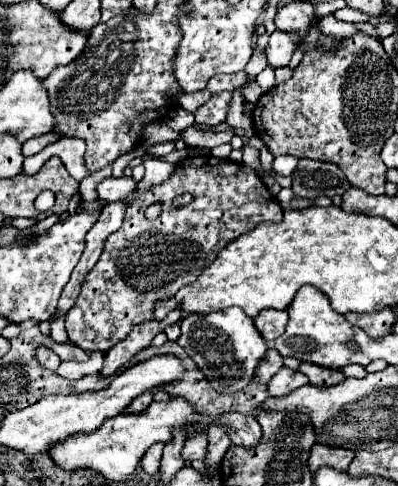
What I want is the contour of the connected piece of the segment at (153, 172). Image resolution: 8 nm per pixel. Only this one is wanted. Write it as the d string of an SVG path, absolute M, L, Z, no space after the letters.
M149 157L149 159L145 161L145 177L143 177L143 181L137 185L137 189L143 193L143 191L151 189L153 185L163 183L165 179L171 177L171 173L175 171L175 167L177 167L177 165L171 165L171 163L165 163L165 161L159 161L159 159Z

